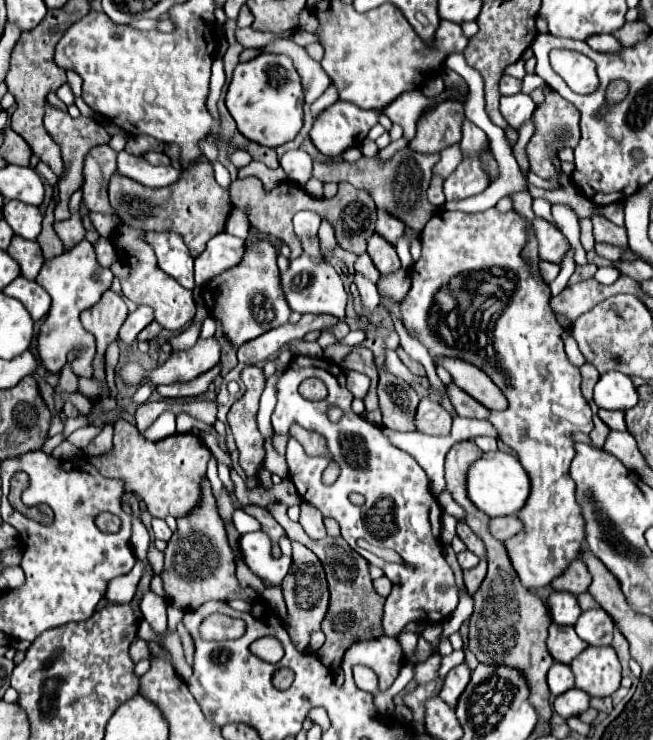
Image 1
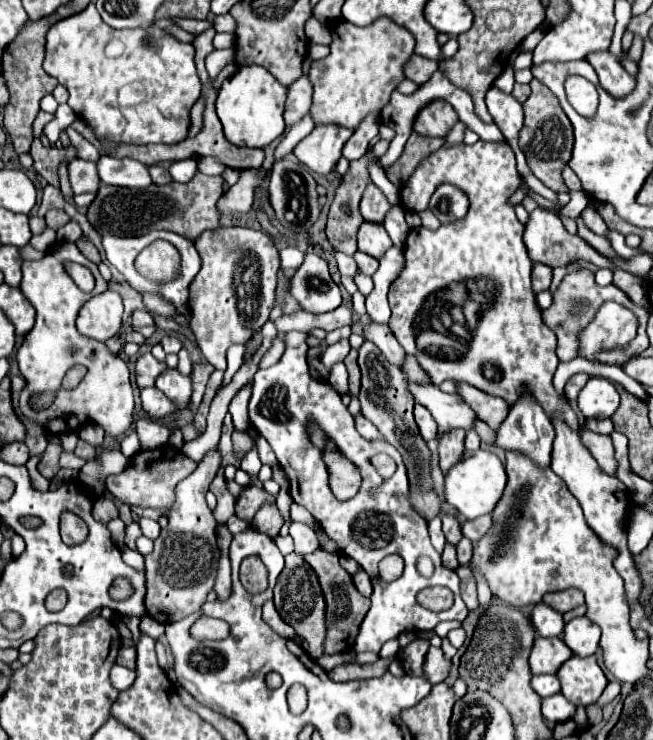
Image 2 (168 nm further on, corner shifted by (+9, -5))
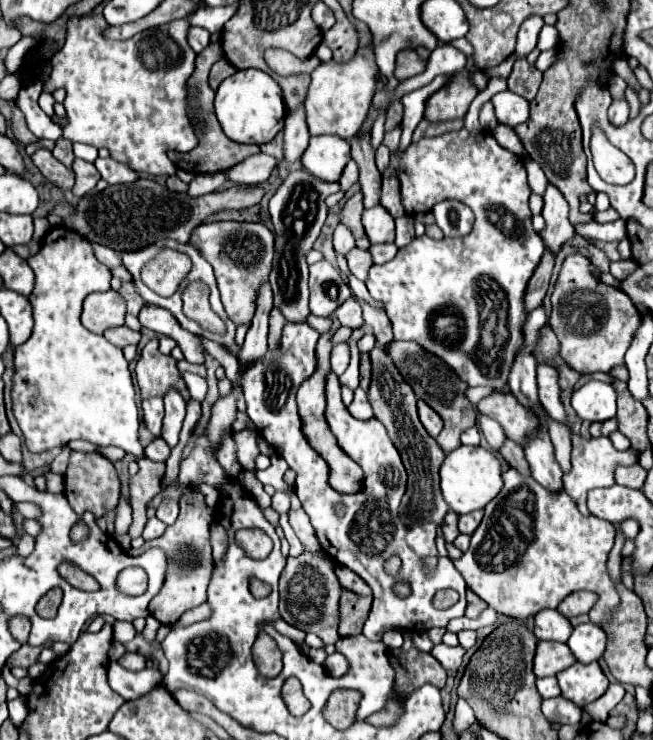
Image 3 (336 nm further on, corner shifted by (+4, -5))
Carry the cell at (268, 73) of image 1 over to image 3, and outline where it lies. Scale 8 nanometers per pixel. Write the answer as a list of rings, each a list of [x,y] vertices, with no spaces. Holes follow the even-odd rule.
[[[237,70],[221,82],[215,96],[215,112],[223,132],[239,144],[267,144],[285,126],[287,106],[279,84],[263,70]]]

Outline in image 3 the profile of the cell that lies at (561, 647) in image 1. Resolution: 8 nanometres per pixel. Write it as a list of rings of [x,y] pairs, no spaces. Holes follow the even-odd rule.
[[[539,642],[535,652],[535,676],[555,676],[557,672],[569,668],[575,664],[577,658],[573,658],[573,652],[567,644],[561,642]]]

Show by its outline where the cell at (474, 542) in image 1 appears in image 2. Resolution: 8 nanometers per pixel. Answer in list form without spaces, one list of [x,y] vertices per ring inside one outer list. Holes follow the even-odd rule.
[[[442,514],[442,530],[444,530],[446,542],[450,542],[450,544],[456,544],[462,538],[460,522],[452,514]]]

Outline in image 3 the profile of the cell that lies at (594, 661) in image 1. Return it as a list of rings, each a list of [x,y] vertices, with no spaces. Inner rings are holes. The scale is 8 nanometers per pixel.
[[[575,662],[567,670],[559,672],[557,680],[561,680],[561,696],[575,702],[579,708],[601,698],[609,686],[607,676],[597,662]]]

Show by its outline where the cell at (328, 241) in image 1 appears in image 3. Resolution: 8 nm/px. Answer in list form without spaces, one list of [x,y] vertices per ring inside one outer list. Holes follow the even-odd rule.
[[[349,160],[349,164],[345,166],[345,170],[343,170],[343,174],[341,174],[341,180],[339,180],[341,192],[347,192],[347,190],[357,182],[357,176],[359,176],[357,164],[355,164],[353,160]]]

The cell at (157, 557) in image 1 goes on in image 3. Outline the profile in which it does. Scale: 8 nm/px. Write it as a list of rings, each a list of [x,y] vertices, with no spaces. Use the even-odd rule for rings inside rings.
[[[149,458],[137,460],[139,472],[129,478],[129,488],[131,488],[131,508],[133,508],[133,524],[129,528],[129,536],[139,538],[143,532],[143,526],[147,522],[145,510],[147,504],[159,494],[161,488],[161,478],[165,474],[165,464],[153,462]]]

